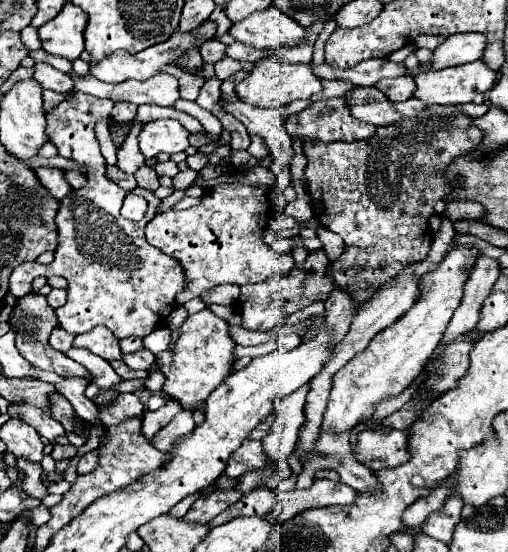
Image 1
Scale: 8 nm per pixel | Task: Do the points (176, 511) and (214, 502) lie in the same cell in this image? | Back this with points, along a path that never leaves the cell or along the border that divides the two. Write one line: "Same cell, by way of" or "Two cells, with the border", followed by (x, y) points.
Two cells, with the border (183, 518), (191, 508), (191, 505), (202, 494)

